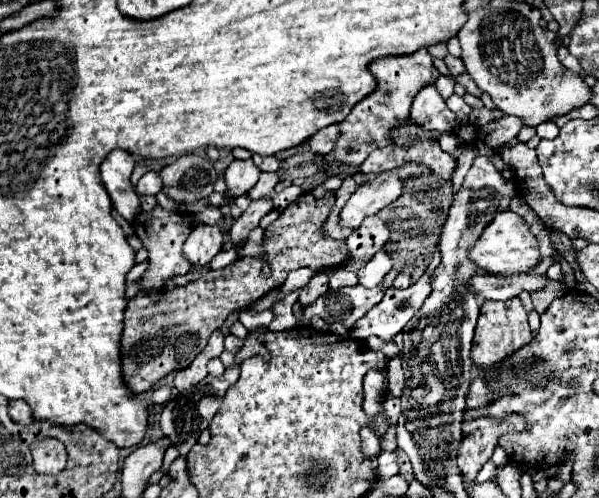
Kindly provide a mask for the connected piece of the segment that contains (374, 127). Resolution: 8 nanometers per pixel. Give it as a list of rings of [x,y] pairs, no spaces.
[[[425,49],[415,51],[415,55],[395,55],[375,59],[371,61],[369,71],[377,79],[377,87],[371,95],[367,95],[367,99],[361,99],[351,109],[351,113],[343,123],[337,125],[341,135],[335,143],[335,149],[329,155],[325,155],[323,161],[323,167],[329,169],[327,171],[329,175],[339,175],[343,167],[359,167],[373,149],[387,147],[391,129],[409,117],[411,101],[417,95],[417,91],[427,83],[435,83],[439,77],[439,71],[433,67],[433,57]]]

